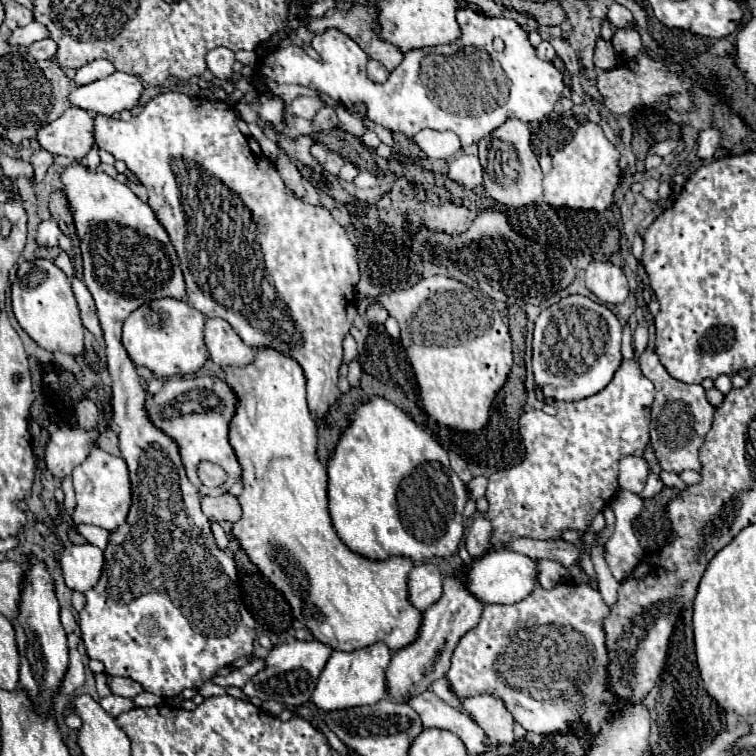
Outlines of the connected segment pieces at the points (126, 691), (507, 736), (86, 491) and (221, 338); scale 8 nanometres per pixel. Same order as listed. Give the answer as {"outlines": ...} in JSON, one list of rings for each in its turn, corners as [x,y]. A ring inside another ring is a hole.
{"outlines":[[[[109,677],[109,687],[115,695],[129,697],[129,699],[135,699],[139,693],[143,693],[143,687],[129,677],[127,679],[125,677]]],[[[477,695],[463,701],[465,711],[469,717],[485,731],[485,743],[501,745],[501,743],[513,743],[513,717],[505,709],[503,701],[493,695]]],[[[93,447],[87,459],[73,469],[73,489],[77,501],[73,519],[77,523],[91,523],[107,531],[115,531],[121,523],[125,523],[131,505],[131,487],[129,487],[127,465],[121,457],[113,457],[107,451]]],[[[205,319],[205,345],[209,357],[219,367],[247,365],[253,361],[253,349],[241,341],[225,319]]]]}

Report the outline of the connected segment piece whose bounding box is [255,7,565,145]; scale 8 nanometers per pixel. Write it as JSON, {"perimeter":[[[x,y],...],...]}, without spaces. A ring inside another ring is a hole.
{"perimeter":[[[459,7],[457,23],[461,27],[461,37],[457,41],[407,51],[401,65],[383,85],[367,79],[364,68],[369,61],[368,55],[351,37],[337,29],[315,35],[313,47],[321,61],[311,59],[303,47],[289,45],[267,55],[259,63],[255,79],[269,77],[277,83],[299,83],[309,89],[319,89],[339,103],[363,101],[371,121],[389,131],[413,137],[423,127],[435,131],[451,129],[459,135],[463,145],[477,143],[509,117],[531,123],[541,121],[553,111],[565,91],[561,71],[535,55],[527,33],[513,19],[487,17]],[[495,37],[505,41],[503,53],[493,49]]]}

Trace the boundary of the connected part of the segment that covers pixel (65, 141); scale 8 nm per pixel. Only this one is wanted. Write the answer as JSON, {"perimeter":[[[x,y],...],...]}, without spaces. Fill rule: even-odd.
{"perimeter":[[[69,107],[59,119],[37,131],[37,143],[53,155],[79,161],[93,145],[93,117],[79,107]]]}

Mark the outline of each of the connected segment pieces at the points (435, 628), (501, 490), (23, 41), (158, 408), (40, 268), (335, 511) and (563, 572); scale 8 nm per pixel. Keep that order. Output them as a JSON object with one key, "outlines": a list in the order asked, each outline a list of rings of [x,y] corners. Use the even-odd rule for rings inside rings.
{"outlines":[[[[451,575],[445,579],[443,595],[433,607],[429,607],[423,613],[419,633],[413,643],[399,649],[387,669],[387,693],[397,697],[397,701],[405,701],[407,697],[419,695],[421,691],[429,689],[429,685],[443,677],[451,665],[451,653],[457,645],[457,641],[479,623],[483,603],[477,601],[459,581],[459,577]]],[[[623,361],[611,383],[581,401],[557,403],[557,415],[543,411],[527,411],[519,419],[519,433],[525,443],[525,461],[517,467],[507,467],[489,477],[487,487],[487,519],[493,525],[493,549],[501,549],[505,541],[515,537],[531,539],[559,539],[561,531],[575,529],[583,533],[591,519],[613,499],[617,493],[617,463],[625,455],[643,455],[649,441],[649,409],[653,403],[653,383],[643,377],[639,365]]],[[[31,21],[27,27],[17,27],[17,29],[11,33],[9,43],[13,43],[15,47],[19,47],[19,45],[27,47],[27,45],[31,45],[31,43],[35,43],[35,41],[45,39],[45,37],[47,37],[47,29],[45,29],[41,23]]],[[[209,375],[191,377],[191,379],[171,377],[165,381],[165,385],[159,393],[147,395],[147,399],[145,399],[145,411],[149,411],[149,419],[153,419],[153,425],[157,429],[165,431],[165,435],[169,435],[177,443],[187,477],[201,495],[211,495],[211,497],[223,495],[241,475],[239,461],[227,441],[227,429],[229,429],[229,421],[235,413],[235,405],[237,405],[237,399],[235,399],[233,391],[229,389],[229,385],[225,381],[221,381],[217,377],[209,377]],[[201,461],[211,461],[211,463],[223,467],[223,471],[227,473],[227,481],[217,489],[205,487],[197,475],[197,465]]],[[[33,259],[23,261],[17,271],[17,279],[11,285],[13,313],[19,325],[47,351],[61,351],[67,355],[83,353],[83,323],[79,319],[79,307],[73,297],[67,275],[55,267],[53,261]]],[[[373,397],[355,407],[349,417],[349,427],[337,441],[327,463],[327,475],[333,527],[351,551],[369,559],[401,555],[413,561],[449,557],[457,551],[463,537],[463,507],[469,499],[467,487],[449,467],[447,451],[395,403],[383,397]]],[[[539,561],[537,563],[537,581],[545,589],[551,589],[565,577],[567,577],[567,569],[561,563],[557,563],[557,561]]]]}

